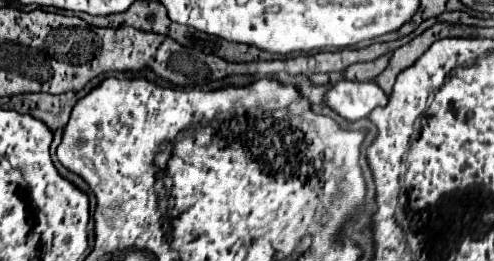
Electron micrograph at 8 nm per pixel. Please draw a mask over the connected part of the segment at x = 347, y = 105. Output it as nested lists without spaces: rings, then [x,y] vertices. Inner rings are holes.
[[[341,79],[325,97],[327,105],[347,121],[367,117],[375,107],[387,105],[389,97],[377,83],[357,83]]]

